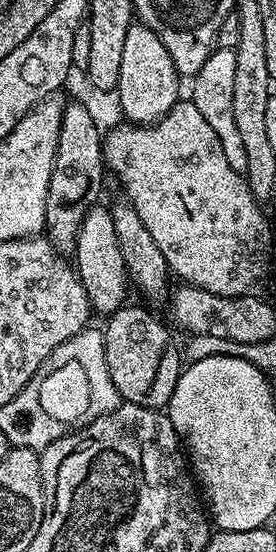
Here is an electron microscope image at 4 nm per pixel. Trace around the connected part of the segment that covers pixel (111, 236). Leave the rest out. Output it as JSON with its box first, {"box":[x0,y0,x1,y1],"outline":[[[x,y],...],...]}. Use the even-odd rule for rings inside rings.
{"box":[73,207,128,314],"outline":[[[92,207],[88,210],[88,214],[84,214],[84,222],[80,222],[80,230],[78,231],[78,248],[74,251],[73,259],[76,261],[78,277],[82,279],[84,290],[88,294],[88,302],[91,309],[95,313],[103,312],[103,314],[109,314],[127,303],[126,284],[128,288],[128,277],[124,257],[120,254],[120,248],[117,246],[115,223],[112,222],[110,208],[102,207]]]}

